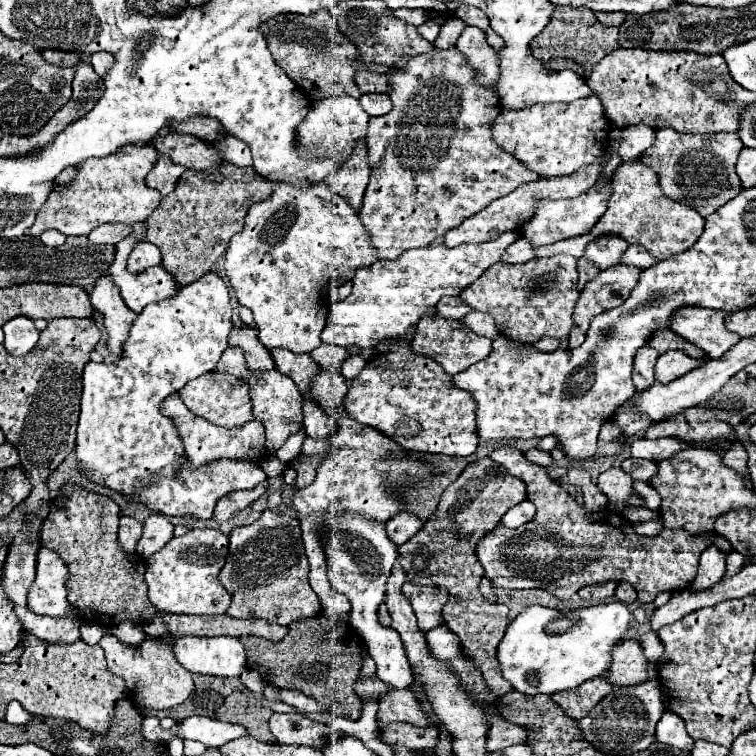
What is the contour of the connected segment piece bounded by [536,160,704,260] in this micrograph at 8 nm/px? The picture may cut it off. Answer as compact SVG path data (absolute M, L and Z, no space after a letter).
M642 160L622 162L616 168L610 186L612 186L612 194L608 198L608 210L596 222L590 234L582 234L578 238L568 238L556 244L540 246L536 250L536 256L542 258L542 256L554 256L558 252L568 252L574 258L580 258L588 242L592 242L594 238L602 234L616 234L624 238L628 244L640 244L648 248L658 260L664 260L676 252L688 250L702 234L704 218L696 210L690 210L678 202L672 202L672 198L666 198L666 194L662 194L662 188L658 186L658 176Z

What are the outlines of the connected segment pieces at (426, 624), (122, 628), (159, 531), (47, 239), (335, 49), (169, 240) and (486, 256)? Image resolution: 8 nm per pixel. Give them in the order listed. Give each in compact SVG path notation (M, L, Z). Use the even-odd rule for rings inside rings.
M406 582L402 586L402 594L410 602L410 606L416 614L416 620L418 620L418 628L422 632L428 632L428 630L432 630L444 622L442 608L448 602L450 594L446 594L442 588L414 586L414 584Z
M122 622L114 628L110 628L110 632L120 640L120 642L126 642L126 644L140 644L144 638L146 638L146 632L136 626L134 622Z
M152 514L144 522L144 534L142 534L140 542L138 542L136 552L142 558L150 558L158 550L162 550L172 538L174 538L174 524L168 520L168 516Z
M44 230L44 232L40 234L40 240L42 240L46 246L62 246L64 240L66 240L66 236L64 236L62 232L58 232L58 230Z
M318 10L310 16L300 16L300 14L274 16L262 22L260 30L268 42L274 60L278 62L280 68L286 70L286 74L290 74L292 80L308 78L316 86L320 86L326 92L326 96L350 94L354 98L360 98L360 90L352 80L354 76L352 64L356 62L358 50L344 34L340 34L328 10Z
M224 164L212 170L186 170L176 184L176 190L162 198L160 206L146 220L146 240L162 252L162 266L178 286L200 278L216 258L228 248L230 238L242 230L250 206L266 200L278 182L254 174L254 168Z
M508 230L492 242L478 242L456 248L430 244L424 248L406 250L406 254L398 256L396 260L374 262L370 268L358 270L358 274L354 276L352 294L330 308L326 326L322 330L322 340L344 348L374 348L382 340L402 338L410 334L422 314L434 312L434 304L442 296L458 296L486 268L500 262L506 246L510 246L518 238L522 238L520 230Z

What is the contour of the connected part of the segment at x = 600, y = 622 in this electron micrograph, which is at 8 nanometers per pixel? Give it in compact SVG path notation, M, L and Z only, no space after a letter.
M602 602L598 606L578 608L578 610L554 610L546 606L528 606L518 614L506 628L502 642L498 644L498 662L502 666L502 676L522 694L554 694L580 686L582 682L602 676L610 668L612 648L622 642L624 634L630 630L630 610L626 604Z

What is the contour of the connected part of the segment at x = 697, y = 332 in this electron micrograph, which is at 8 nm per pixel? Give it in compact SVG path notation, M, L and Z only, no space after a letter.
M698 306L680 308L670 322L670 330L700 346L710 358L720 358L740 340L734 332L724 328L722 310L708 310Z

